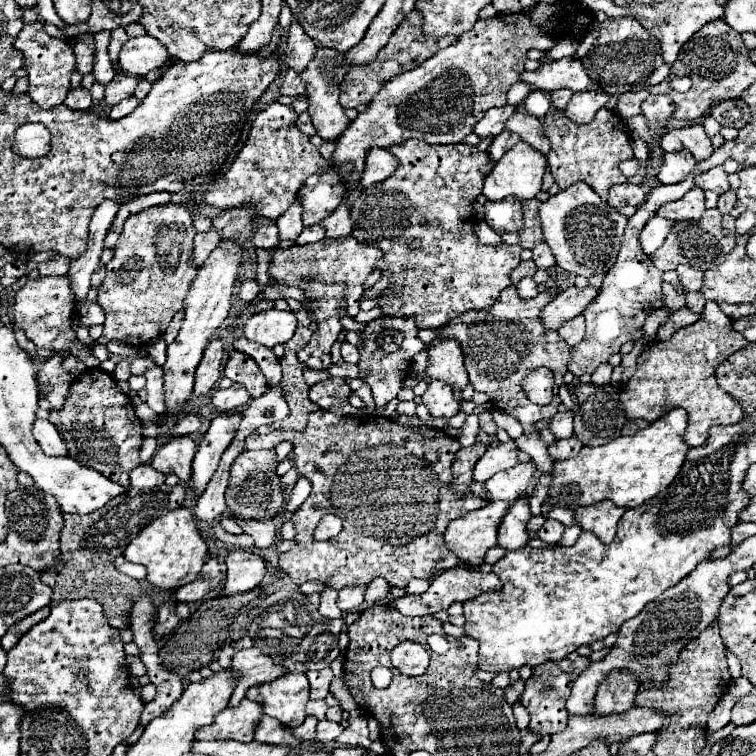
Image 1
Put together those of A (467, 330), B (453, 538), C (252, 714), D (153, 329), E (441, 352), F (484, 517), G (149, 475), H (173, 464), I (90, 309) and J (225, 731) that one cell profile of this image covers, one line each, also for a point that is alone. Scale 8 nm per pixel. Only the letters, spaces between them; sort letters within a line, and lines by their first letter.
A
B F
C J
D
E
G
H
I

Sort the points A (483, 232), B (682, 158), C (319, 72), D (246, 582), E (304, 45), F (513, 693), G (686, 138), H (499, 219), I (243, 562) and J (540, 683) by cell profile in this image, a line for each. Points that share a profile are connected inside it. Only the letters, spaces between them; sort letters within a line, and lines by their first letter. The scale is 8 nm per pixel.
A
B
C
D I
E
F
G
H
J

